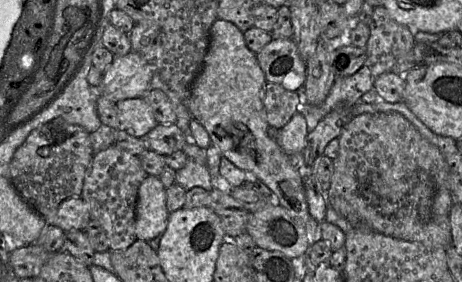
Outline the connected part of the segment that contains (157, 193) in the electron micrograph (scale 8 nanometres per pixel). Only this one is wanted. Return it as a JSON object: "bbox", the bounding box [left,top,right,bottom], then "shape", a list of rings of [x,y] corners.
{"bbox":[136,176,169,241],"shape":[[[147,176],[141,183],[136,206],[137,240],[150,241],[162,236],[169,223],[166,188],[156,176]]]}

